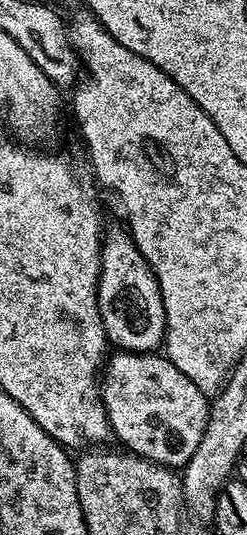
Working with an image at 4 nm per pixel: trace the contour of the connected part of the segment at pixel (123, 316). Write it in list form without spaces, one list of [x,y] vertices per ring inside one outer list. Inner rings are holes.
[[[115,229],[103,238],[99,272],[99,310],[108,342],[116,350],[129,353],[153,353],[167,336],[165,303],[149,263],[135,246],[130,233]]]

